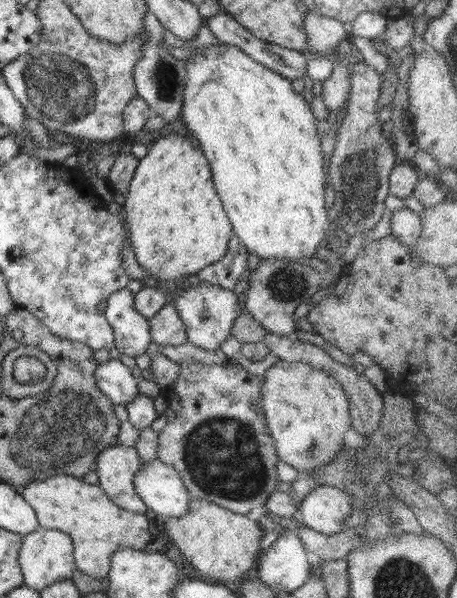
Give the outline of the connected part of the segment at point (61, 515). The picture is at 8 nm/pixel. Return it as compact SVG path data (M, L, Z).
M59 475L49 480L33 481L19 489L22 498L33 508L38 524L45 529L59 530L73 539L76 569L96 579L105 580L110 572L110 561L117 550L131 548L143 551L151 541L149 522L140 513L133 513L116 506L97 484L89 484L80 478Z

